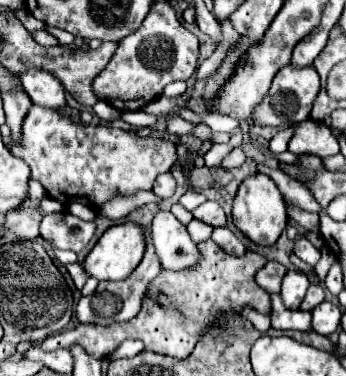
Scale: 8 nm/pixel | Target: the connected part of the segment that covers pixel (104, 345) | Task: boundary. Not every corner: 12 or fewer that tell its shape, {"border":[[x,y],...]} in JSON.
{"border":[[200,242],[200,264],[162,270],[142,310],[110,328],[48,336],[104,360],[124,340],[182,360],[218,312],[270,312],[268,262]]}

